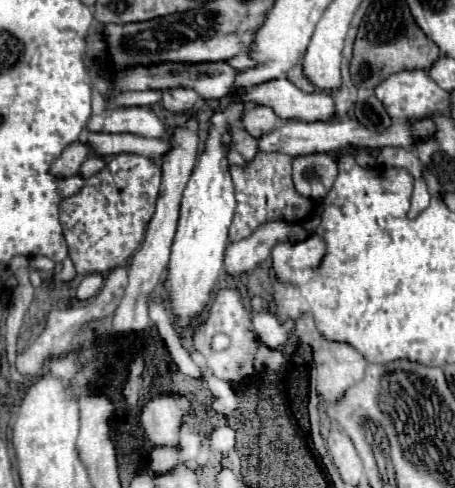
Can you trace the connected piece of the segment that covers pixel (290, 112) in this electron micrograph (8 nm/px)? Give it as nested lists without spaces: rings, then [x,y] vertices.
[[[278,77],[278,79],[270,79],[264,81],[260,85],[252,85],[248,89],[244,89],[240,93],[240,101],[242,103],[256,103],[256,105],[264,105],[274,109],[274,113],[278,115],[278,119],[282,121],[302,121],[302,123],[316,123],[316,121],[334,121],[336,119],[336,105],[330,93],[318,91],[318,93],[306,93],[302,89],[298,89],[288,77]]]

